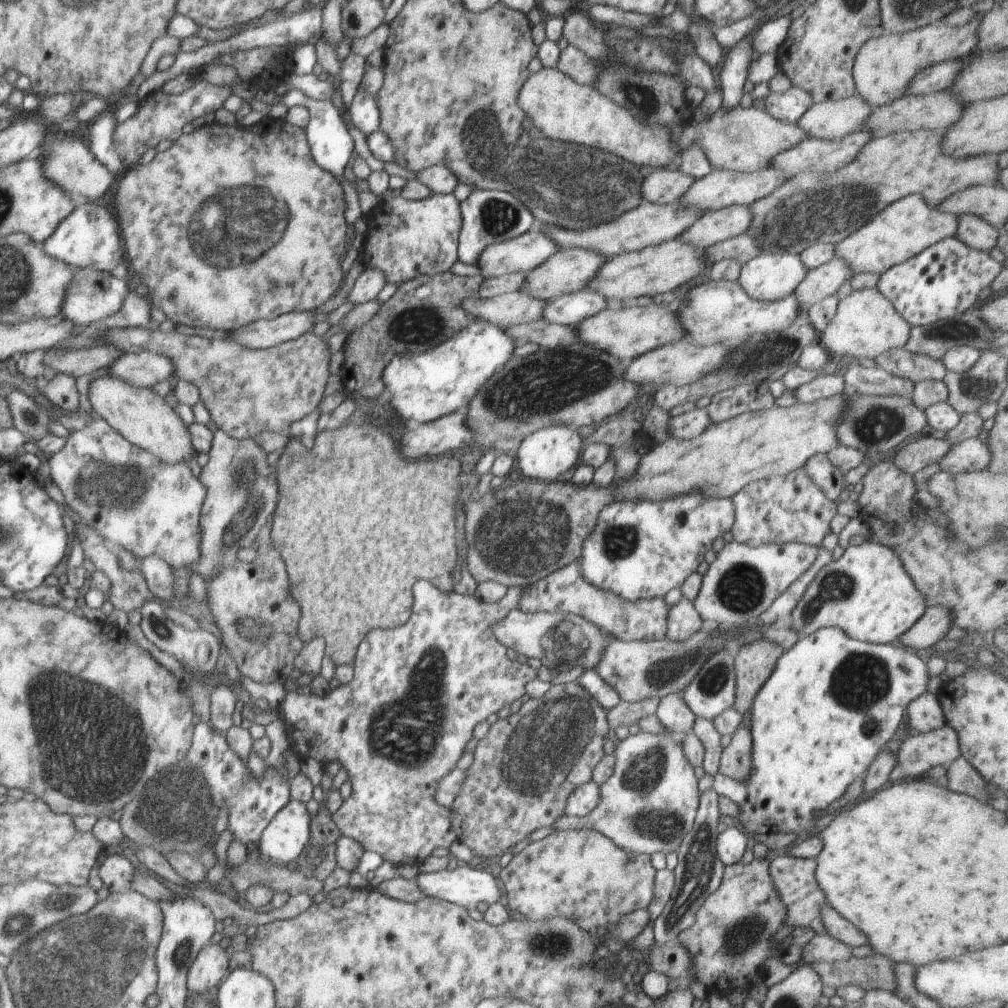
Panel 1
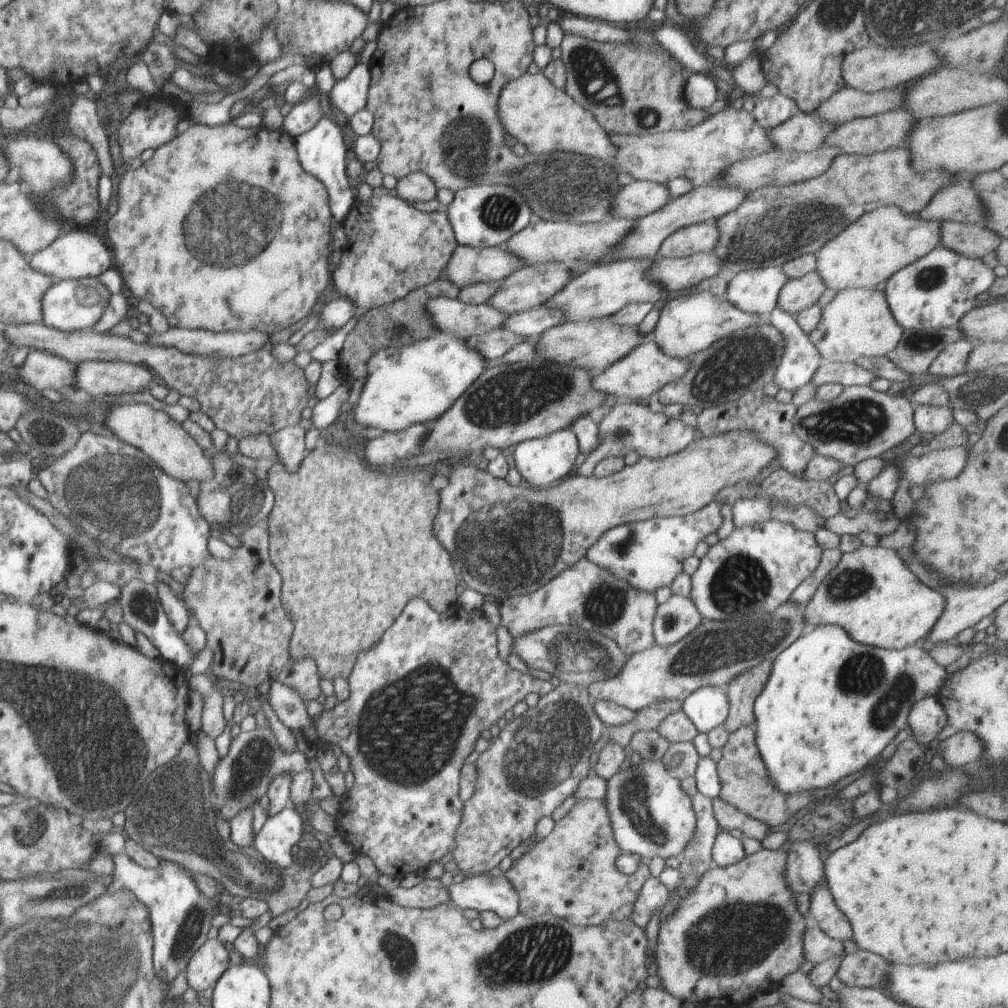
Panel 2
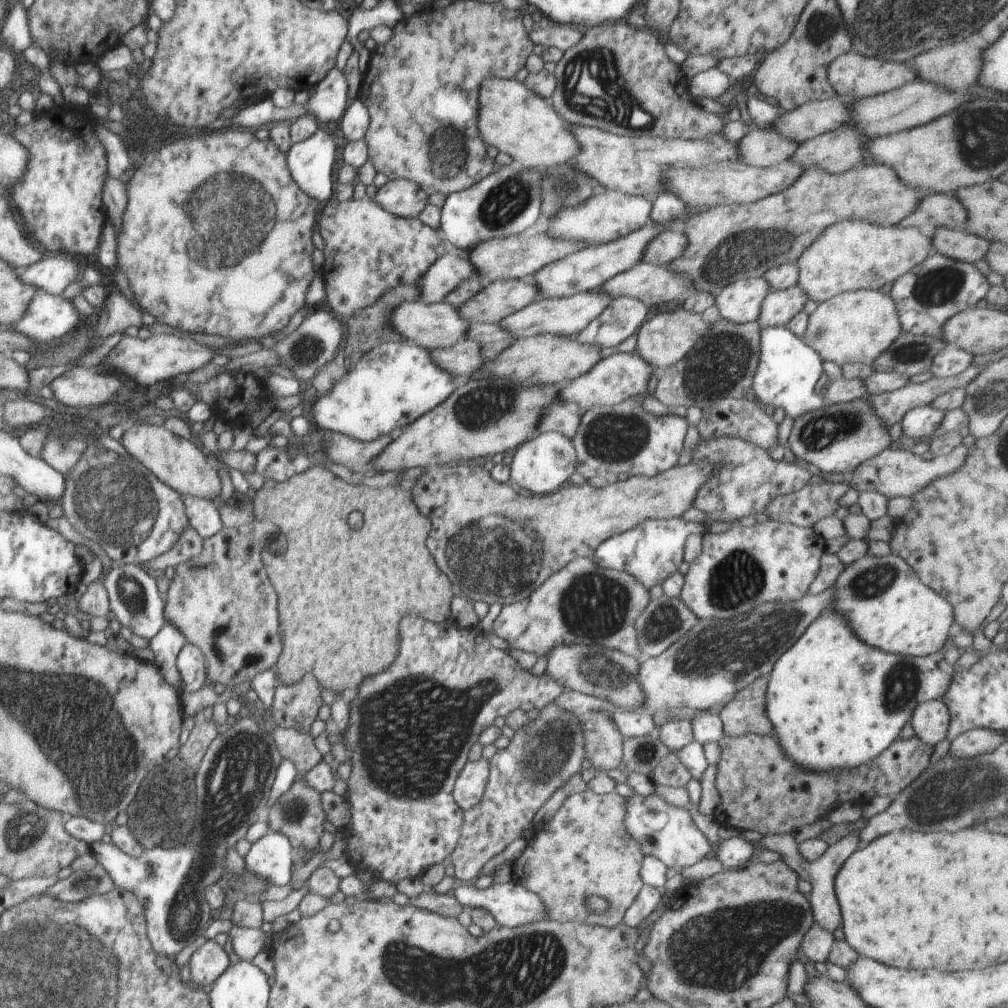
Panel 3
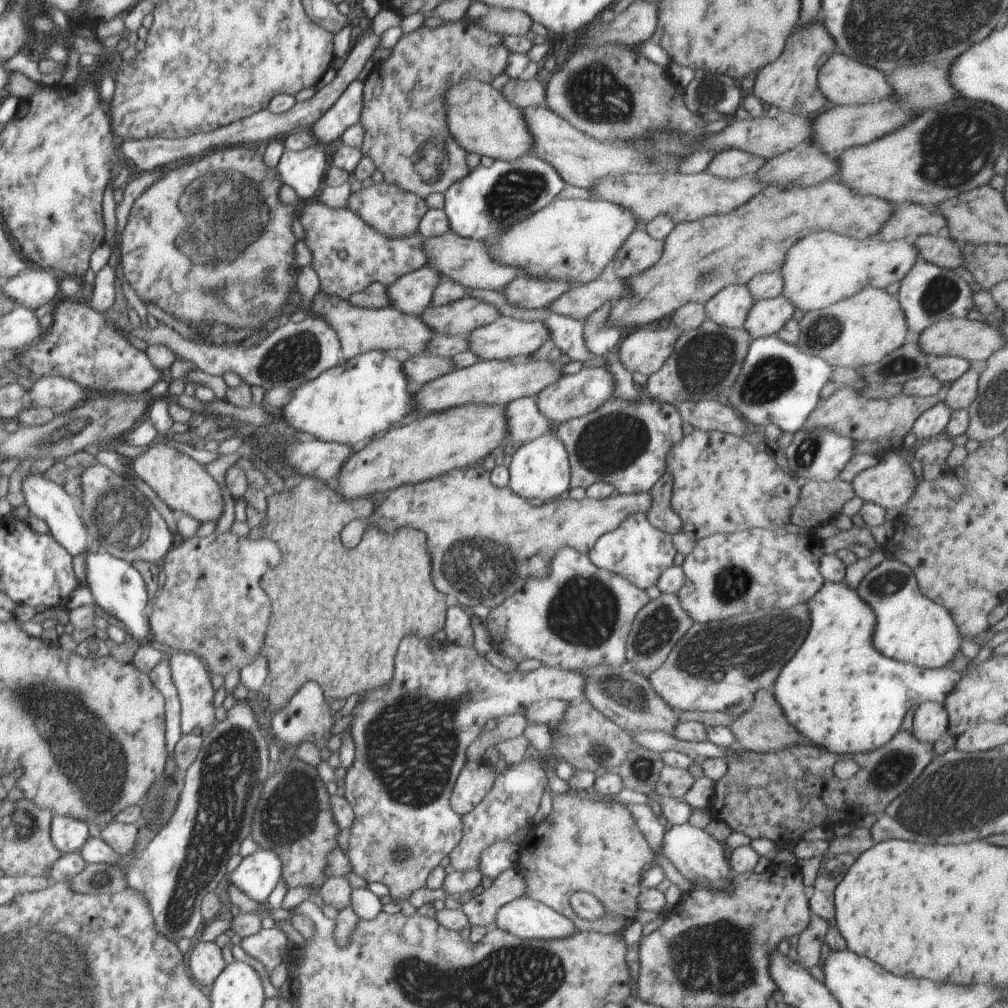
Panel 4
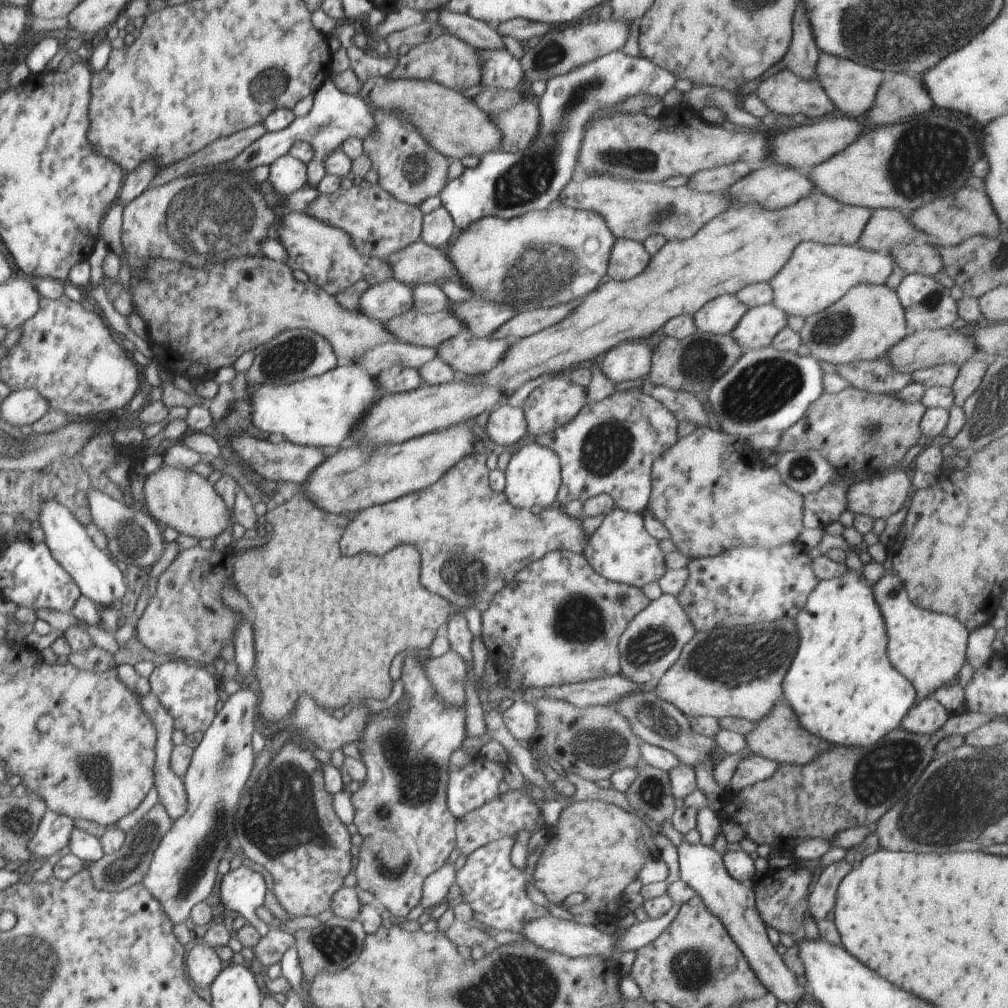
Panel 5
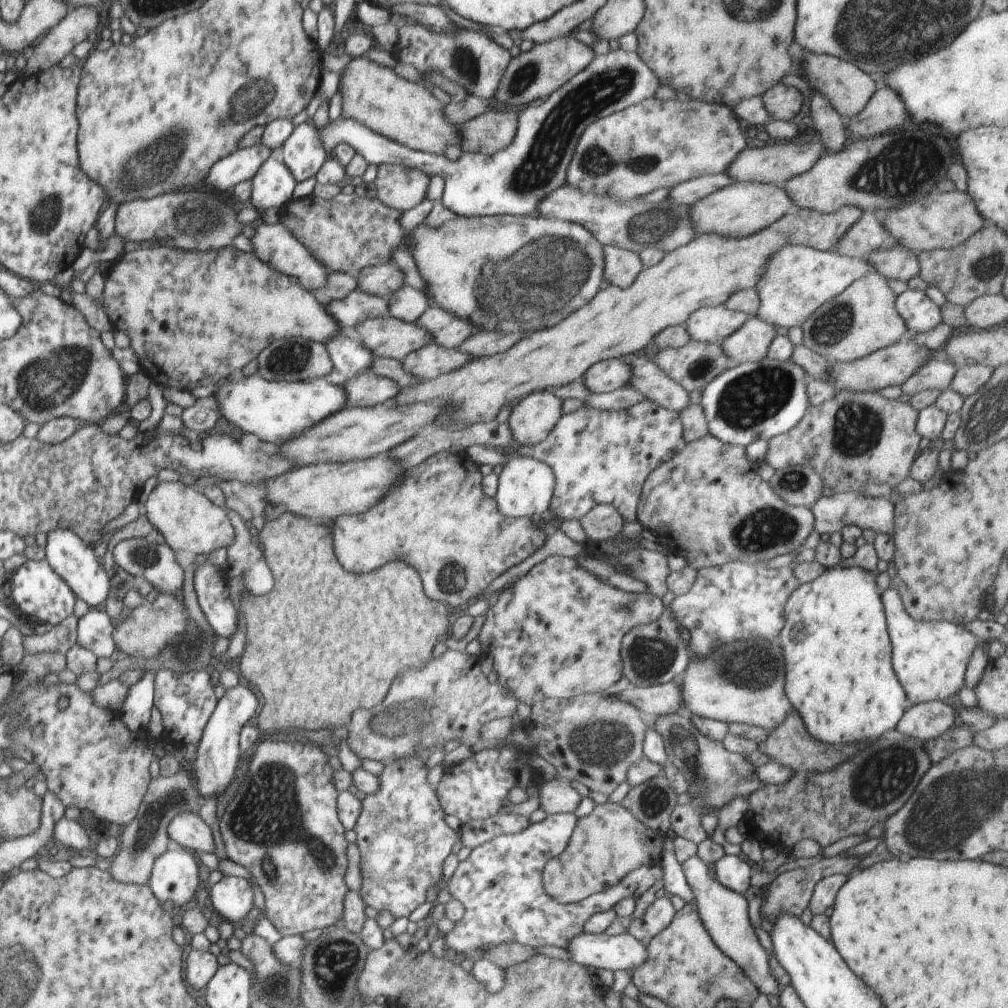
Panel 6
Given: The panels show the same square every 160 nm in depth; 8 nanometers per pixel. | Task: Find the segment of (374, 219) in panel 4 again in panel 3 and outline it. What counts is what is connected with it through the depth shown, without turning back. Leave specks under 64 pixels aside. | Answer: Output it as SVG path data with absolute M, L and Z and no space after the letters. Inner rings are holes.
M394 179L378 188L371 199L394 216L413 219L418 218L426 208L428 197L419 184L406 179Z

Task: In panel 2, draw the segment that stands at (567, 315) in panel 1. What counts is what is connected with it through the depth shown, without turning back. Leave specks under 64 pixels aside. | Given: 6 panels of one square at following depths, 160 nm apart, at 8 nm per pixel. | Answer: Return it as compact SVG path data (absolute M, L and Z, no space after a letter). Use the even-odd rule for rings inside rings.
M542 304L506 317L500 330L510 331L534 342L542 332L560 322L564 322L564 320L563 313L559 308L550 309L545 304Z

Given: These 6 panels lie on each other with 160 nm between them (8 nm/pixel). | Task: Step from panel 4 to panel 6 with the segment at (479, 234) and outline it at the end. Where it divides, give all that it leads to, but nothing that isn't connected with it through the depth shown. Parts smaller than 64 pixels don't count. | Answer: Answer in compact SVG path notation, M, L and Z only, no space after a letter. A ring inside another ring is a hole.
M614 46L608 54L596 55L579 74L554 90L536 108L520 109L518 132L508 148L484 155L466 152L458 160L448 161L434 154L415 152L382 134L372 132L358 120L339 116L319 129L318 136L325 151L331 155L338 144L347 143L368 165L402 164L426 172L431 178L438 173L444 178L441 203L452 213L464 217L487 215L530 215L540 202L554 190L565 185L568 166L576 152L580 136L587 126L616 112L654 98L662 85L660 78L641 60L637 52L624 52Z

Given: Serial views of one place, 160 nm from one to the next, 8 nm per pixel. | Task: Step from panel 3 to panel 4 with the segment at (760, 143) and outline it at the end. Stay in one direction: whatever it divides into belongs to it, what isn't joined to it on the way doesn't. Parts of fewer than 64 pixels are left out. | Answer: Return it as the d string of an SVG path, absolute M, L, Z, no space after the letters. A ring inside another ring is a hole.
M727 149L716 153L706 168L713 177L723 179L739 179L756 174L765 163L763 158L745 153L738 149Z

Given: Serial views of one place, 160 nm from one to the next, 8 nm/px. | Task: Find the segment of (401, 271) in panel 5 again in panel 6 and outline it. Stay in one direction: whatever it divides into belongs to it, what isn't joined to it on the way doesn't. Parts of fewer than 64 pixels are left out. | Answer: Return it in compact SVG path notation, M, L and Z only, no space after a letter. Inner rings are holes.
M391 261L387 264L365 267L355 275L357 288L374 296L389 298L404 286L404 274Z

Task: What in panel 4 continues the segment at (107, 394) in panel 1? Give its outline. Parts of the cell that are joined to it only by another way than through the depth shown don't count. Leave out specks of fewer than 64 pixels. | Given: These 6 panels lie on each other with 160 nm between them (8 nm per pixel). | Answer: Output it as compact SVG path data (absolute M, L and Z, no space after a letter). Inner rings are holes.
M165 440L154 442L144 454L130 461L130 470L140 480L146 482L156 492L156 496L177 516L188 515L202 524L212 520L218 521L224 512L224 496L214 476L190 456L178 452L161 441Z

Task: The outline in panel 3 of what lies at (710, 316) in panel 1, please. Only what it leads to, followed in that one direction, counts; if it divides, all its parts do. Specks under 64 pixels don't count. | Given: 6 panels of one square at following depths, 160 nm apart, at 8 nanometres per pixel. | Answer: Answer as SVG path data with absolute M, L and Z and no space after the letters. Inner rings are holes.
M678 306L672 312L659 313L648 322L642 323L637 330L636 352L652 369L661 371L684 358L686 353L695 346L696 341L708 330L708 327L711 327L711 324L704 322L702 314L684 311Z

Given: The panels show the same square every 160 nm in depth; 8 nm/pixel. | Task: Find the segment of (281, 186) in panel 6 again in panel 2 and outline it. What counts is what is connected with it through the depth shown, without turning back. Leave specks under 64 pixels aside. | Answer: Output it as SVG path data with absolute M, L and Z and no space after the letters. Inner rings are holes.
M324 110L322 118L314 128L298 135L294 139L298 160L304 172L316 177L325 186L329 196L331 215L334 218L334 226L339 225L340 222L343 222L346 213L356 206L354 202L357 200L354 197L354 192L352 192L353 184L349 181L347 175L346 153L348 150L346 150L340 126L328 119L328 112Z

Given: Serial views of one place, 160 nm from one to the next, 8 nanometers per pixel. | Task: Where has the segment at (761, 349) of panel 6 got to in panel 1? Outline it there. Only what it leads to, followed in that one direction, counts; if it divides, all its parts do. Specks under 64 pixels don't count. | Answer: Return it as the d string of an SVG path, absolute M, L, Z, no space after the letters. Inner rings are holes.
M833 258L826 264L809 270L793 294L802 310L807 310L813 303L832 297L850 278L852 274L847 263Z

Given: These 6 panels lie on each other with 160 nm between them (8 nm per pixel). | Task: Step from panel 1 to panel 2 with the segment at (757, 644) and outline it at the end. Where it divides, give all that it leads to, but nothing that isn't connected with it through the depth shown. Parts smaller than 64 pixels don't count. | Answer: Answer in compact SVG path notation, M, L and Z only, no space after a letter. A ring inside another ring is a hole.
M764 661L752 670L739 674L727 685L729 711L724 727L729 734L740 727L754 726L753 706L765 687L771 666L772 662Z

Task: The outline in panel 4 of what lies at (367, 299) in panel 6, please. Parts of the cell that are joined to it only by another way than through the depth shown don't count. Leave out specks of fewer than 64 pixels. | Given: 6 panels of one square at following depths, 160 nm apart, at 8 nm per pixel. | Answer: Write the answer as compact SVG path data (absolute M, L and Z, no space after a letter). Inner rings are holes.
M428 266L402 275L386 289L390 307L418 317L426 307L431 306L434 287L441 278L437 270Z

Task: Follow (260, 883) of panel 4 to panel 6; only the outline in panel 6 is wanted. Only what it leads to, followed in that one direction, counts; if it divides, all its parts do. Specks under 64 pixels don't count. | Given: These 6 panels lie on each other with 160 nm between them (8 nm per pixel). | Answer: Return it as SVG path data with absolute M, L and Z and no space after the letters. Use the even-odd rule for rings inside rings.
M226 876L214 884L208 898L212 911L235 925L241 925L254 907L252 884L236 876Z

